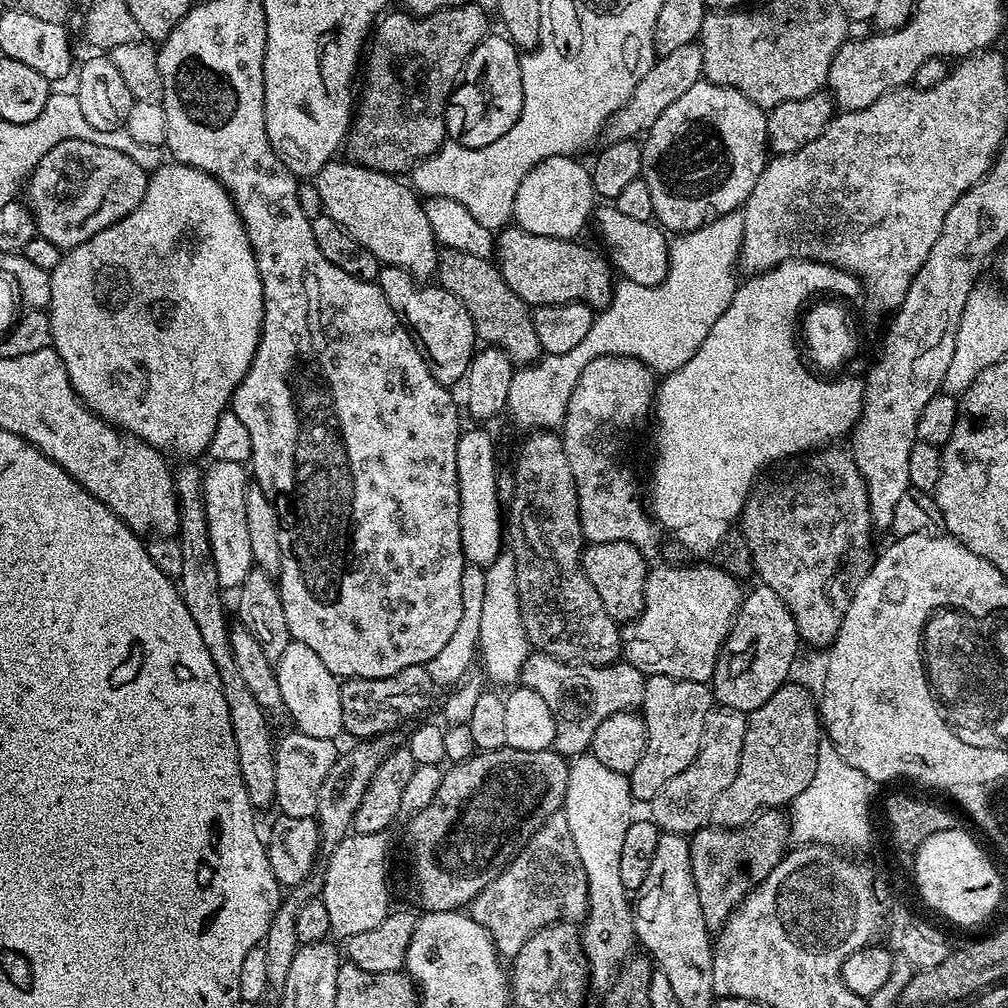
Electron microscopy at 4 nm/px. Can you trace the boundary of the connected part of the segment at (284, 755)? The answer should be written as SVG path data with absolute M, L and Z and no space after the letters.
M291 730L284 737L275 741L276 745L276 769L274 770L274 790L276 791L275 807L280 807L279 811L290 818L306 818L307 816L315 817L316 807L318 806L318 790L322 790L322 782L326 782L326 774L330 774L330 766L334 766L338 755L337 741L335 739L327 740L326 738L312 738L309 734L304 734L299 730Z

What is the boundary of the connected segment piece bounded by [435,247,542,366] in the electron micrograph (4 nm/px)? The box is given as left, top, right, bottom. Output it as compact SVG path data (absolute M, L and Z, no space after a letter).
M440 248L440 260L436 263L435 279L439 287L445 288L462 306L474 322L477 341L493 348L500 348L513 365L535 364L540 359L538 333L534 330L532 308L502 278L500 269L489 258L478 258L478 254L462 254L462 250Z

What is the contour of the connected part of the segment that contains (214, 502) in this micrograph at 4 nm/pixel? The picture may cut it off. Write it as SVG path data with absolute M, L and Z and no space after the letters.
M212 460L209 463L209 468L206 467L202 472L202 479L204 482L204 505L206 506L206 526L210 530L210 550L214 554L214 566L218 566L218 582L221 588L225 590L239 589L242 582L246 582L246 574L250 574L253 570L252 555L250 554L250 534L246 530L246 490L250 483L250 472L245 465L238 462L222 462L221 460Z

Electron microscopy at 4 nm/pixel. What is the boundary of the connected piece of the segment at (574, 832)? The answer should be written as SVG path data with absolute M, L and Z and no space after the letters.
M591 754L575 757L569 763L562 811L570 826L570 838L574 838L574 850L582 858L582 870L586 870L588 914L582 921L584 959L588 962L591 983L600 990L607 989L638 944L632 925L630 894L622 886L618 867L622 842L634 819L632 807L634 801L627 776L602 766Z

